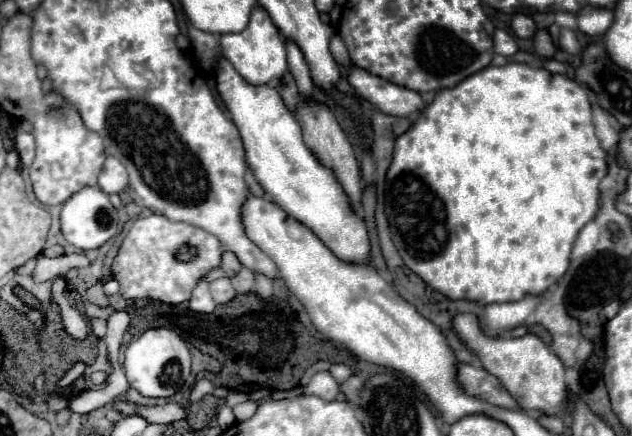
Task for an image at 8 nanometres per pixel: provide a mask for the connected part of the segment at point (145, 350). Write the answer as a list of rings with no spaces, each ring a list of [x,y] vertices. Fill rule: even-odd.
[[[149,329],[125,349],[123,367],[125,367],[125,375],[127,375],[131,389],[137,389],[145,397],[171,397],[183,387],[183,383],[187,381],[187,377],[191,373],[191,357],[189,357],[185,341],[175,331],[171,331],[171,329]]]

